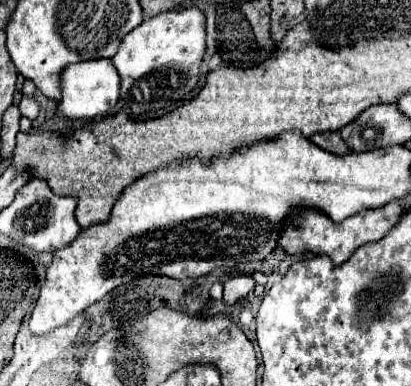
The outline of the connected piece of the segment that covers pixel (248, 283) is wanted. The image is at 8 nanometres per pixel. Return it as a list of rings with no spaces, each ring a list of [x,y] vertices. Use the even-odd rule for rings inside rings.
[[[237,275],[237,277],[231,277],[223,283],[223,301],[228,306],[235,305],[239,299],[247,297],[247,293],[255,287],[255,281],[253,277],[249,275]]]

